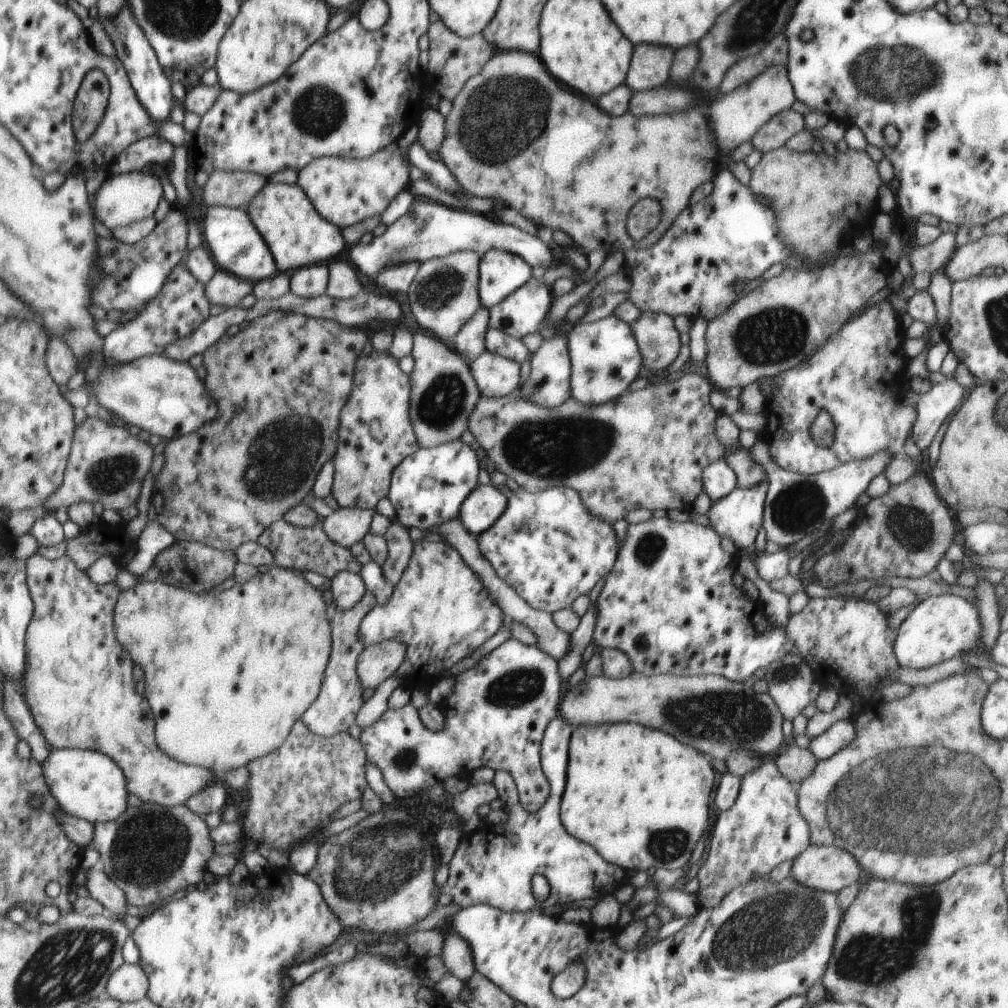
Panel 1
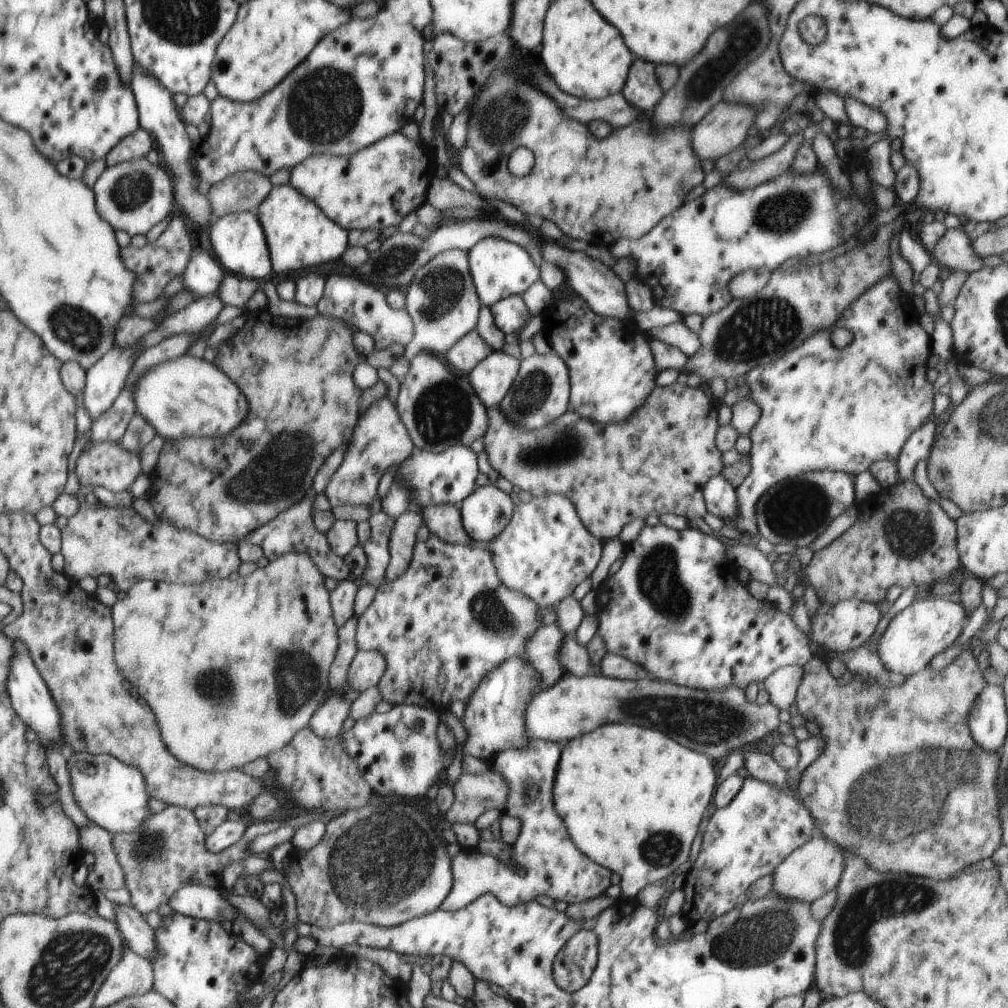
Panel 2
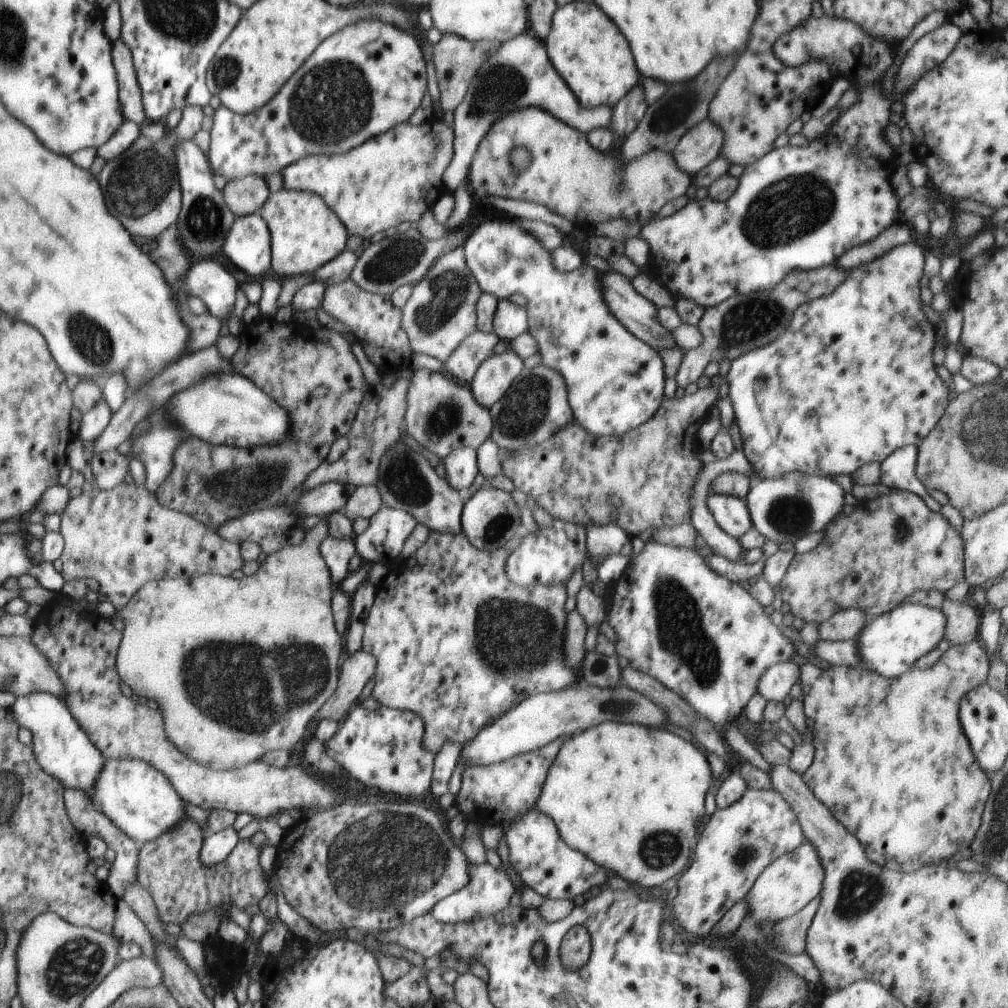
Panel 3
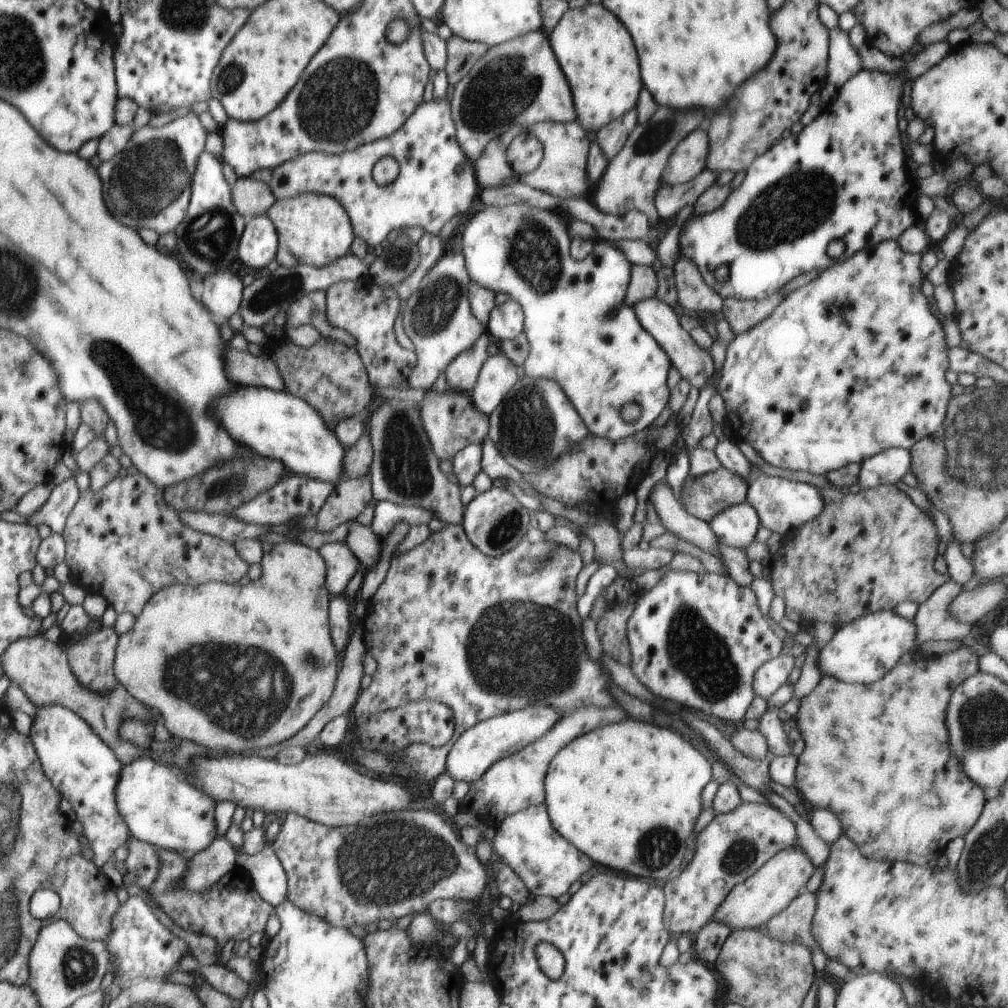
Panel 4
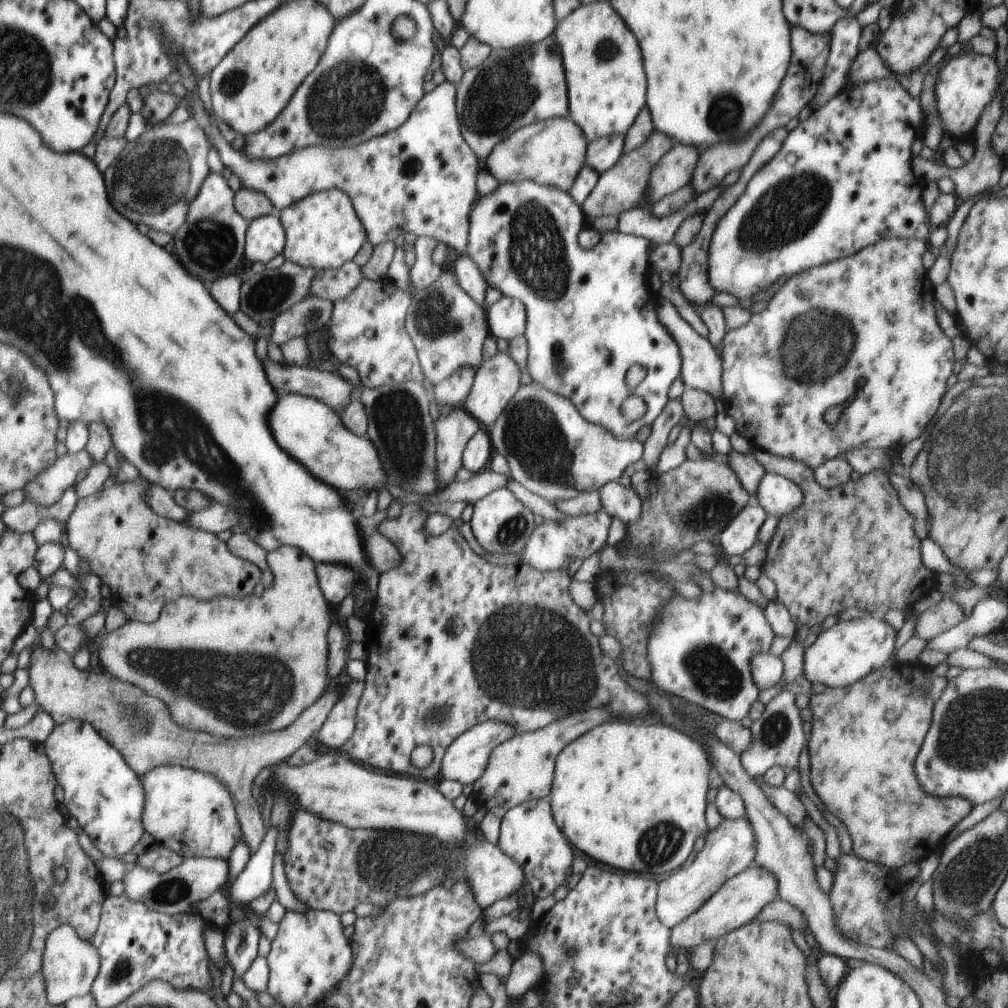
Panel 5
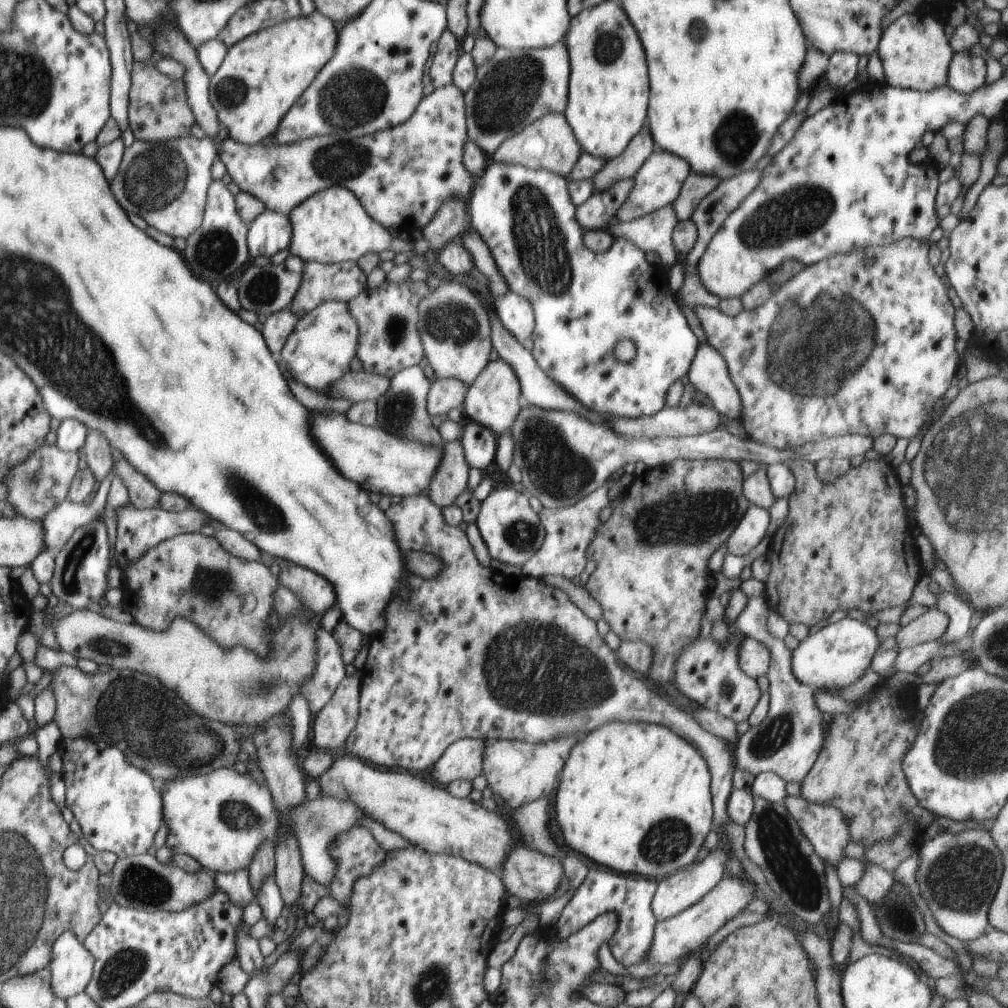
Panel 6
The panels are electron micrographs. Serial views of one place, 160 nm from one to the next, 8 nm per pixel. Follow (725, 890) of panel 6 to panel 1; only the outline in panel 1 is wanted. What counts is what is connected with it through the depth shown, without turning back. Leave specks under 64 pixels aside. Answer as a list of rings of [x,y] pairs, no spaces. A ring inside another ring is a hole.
[[[810,844],[793,860],[790,875],[806,887],[836,895],[843,888],[858,882],[861,874],[863,874],[861,866],[850,852],[833,846]]]

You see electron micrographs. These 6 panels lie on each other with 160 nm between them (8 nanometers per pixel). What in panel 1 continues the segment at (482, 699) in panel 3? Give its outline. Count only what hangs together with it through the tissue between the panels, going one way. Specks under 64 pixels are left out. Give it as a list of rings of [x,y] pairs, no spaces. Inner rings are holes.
[[[423,540],[417,544],[413,544],[413,551],[407,567],[404,569],[400,580],[393,587],[392,598],[386,604],[376,604],[374,608],[366,614],[359,626],[359,639],[362,644],[367,647],[388,639],[398,639],[407,646],[406,656],[404,662],[400,665],[396,675],[403,682],[402,686],[409,685],[409,687],[421,687],[422,685],[429,690],[436,683],[437,679],[444,678],[442,673],[448,670],[458,661],[466,658],[473,653],[479,646],[482,646],[486,640],[492,638],[498,630],[502,629],[502,625],[506,624],[506,620],[501,612],[501,608],[491,599],[488,589],[483,585],[482,579],[476,572],[474,572],[460,556],[460,553],[450,543],[442,541],[427,541]]]

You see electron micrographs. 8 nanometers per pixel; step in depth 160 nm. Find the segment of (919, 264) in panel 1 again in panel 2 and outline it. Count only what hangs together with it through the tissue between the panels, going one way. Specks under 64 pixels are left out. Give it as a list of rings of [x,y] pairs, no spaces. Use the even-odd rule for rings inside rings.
[[[961,225],[956,229],[947,230],[930,254],[934,262],[940,264],[940,266],[945,266],[950,271],[963,270],[969,273],[979,271],[985,267],[984,261],[979,256],[976,256],[971,245],[972,241],[963,232],[962,227]]]

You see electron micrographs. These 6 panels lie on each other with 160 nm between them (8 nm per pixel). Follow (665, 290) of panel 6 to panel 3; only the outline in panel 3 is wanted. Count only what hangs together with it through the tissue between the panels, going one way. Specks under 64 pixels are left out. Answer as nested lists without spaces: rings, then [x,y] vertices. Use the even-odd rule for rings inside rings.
[[[493,216],[486,220],[465,240],[462,247],[467,267],[483,293],[491,294],[498,300],[510,298],[516,292],[527,298],[528,332],[537,340],[542,363],[563,375],[573,418],[582,427],[596,436],[620,436],[639,427],[658,412],[664,398],[664,381],[667,379],[662,357],[658,350],[636,338],[612,316],[603,301],[600,272],[586,262],[567,273],[555,269],[551,252],[541,245],[538,238],[535,239],[519,226],[518,218],[508,216]]]

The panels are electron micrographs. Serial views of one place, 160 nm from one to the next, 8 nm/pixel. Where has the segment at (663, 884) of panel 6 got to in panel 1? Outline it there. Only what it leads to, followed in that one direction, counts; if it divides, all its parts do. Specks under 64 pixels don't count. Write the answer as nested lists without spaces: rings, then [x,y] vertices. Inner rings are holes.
[[[770,760],[766,762],[761,762],[755,769],[752,769],[750,772],[747,772],[741,778],[741,785],[739,788],[738,796],[734,801],[734,804],[725,811],[721,811],[718,814],[718,820],[714,824],[714,832],[712,832],[709,839],[710,850],[708,850],[708,858],[700,869],[697,871],[696,878],[699,880],[698,892],[695,894],[697,896],[697,901],[701,904],[699,910],[704,907],[712,908],[715,907],[731,890],[739,887],[741,884],[746,884],[749,880],[760,878],[761,876],[768,875],[769,873],[778,866],[781,862],[784,861],[793,861],[801,852],[805,851],[805,848],[808,848],[808,845],[811,844],[809,826],[808,823],[804,820],[804,817],[800,814],[798,805],[797,805],[797,787],[792,784],[788,779],[785,779],[780,771],[778,770],[777,764]]]

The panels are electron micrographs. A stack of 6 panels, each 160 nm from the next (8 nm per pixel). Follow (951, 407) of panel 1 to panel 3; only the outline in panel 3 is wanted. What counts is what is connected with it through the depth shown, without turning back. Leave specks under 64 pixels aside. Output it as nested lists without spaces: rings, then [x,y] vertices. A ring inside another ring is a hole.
[[[908,445],[897,448],[886,460],[881,462],[880,483],[891,489],[913,492],[924,499],[933,511],[939,511],[942,505],[930,495],[929,488],[916,476],[919,447]]]

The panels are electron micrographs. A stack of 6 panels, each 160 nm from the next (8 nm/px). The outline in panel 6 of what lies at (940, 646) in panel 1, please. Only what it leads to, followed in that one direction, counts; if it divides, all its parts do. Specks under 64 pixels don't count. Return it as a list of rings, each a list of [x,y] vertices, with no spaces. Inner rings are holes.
[[[844,618],[818,630],[806,640],[800,641],[800,644],[791,652],[792,674],[798,682],[813,690],[844,689],[868,672],[872,657],[879,649],[881,640],[876,635],[876,629],[870,624],[862,620]]]

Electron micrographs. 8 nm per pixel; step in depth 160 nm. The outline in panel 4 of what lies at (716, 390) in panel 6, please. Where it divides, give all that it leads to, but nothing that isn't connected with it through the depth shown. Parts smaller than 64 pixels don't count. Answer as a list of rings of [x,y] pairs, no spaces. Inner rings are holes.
[[[656,296],[633,306],[636,318],[640,320],[640,326],[664,348],[664,353],[672,362],[673,368],[678,370],[682,379],[688,380],[691,386],[702,389],[712,378],[715,367],[714,360],[709,350],[704,350],[698,346],[698,342],[690,336],[690,332],[680,323],[680,315],[668,304],[659,300]]]

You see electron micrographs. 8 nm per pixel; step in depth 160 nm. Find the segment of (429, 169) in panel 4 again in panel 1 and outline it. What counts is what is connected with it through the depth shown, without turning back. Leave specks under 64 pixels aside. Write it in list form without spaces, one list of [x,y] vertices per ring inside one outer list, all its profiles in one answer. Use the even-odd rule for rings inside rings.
[[[397,142],[366,159],[323,157],[299,171],[297,186],[308,196],[320,217],[340,230],[382,215],[391,201],[409,186],[409,164],[401,155]]]

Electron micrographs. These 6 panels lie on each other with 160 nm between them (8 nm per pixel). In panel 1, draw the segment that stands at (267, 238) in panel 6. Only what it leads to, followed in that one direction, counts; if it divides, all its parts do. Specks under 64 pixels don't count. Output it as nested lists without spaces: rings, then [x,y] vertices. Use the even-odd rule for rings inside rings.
[[[221,205],[210,206],[204,216],[202,228],[204,228],[204,232],[202,232],[204,240],[206,240],[209,252],[219,269],[252,284],[260,283],[278,274],[276,262],[266,242],[250,221],[244,207],[234,209]]]

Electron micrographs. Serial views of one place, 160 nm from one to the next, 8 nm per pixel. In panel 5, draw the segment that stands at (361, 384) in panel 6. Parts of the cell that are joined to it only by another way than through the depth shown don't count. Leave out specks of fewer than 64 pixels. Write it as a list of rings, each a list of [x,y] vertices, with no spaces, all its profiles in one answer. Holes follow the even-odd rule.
[[[264,360],[264,370],[272,388],[278,394],[305,395],[324,402],[333,410],[339,406],[344,409],[354,400],[358,389],[349,380],[342,378],[338,372],[304,368],[296,364],[278,364]]]

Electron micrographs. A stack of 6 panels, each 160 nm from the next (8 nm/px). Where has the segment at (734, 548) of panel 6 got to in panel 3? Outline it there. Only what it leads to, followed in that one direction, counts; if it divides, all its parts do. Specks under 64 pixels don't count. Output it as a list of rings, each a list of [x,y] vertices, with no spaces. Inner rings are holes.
[[[711,490],[706,497],[706,504],[718,526],[721,526],[726,534],[735,539],[740,538],[753,527],[752,517],[745,499],[714,493]]]

